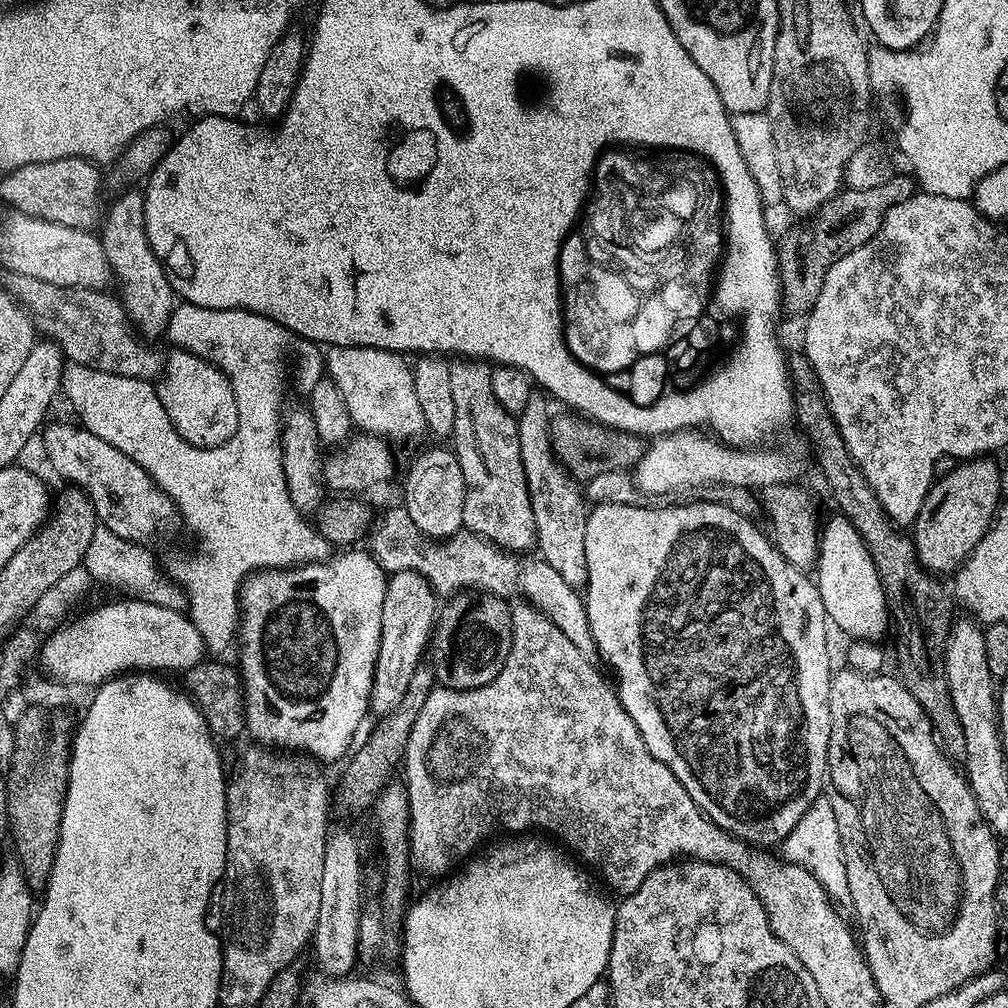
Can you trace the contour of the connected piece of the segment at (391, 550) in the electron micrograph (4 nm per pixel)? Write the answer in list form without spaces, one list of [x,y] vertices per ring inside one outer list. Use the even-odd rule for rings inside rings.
[[[398,506],[386,510],[385,515],[377,523],[371,535],[371,540],[371,555],[375,557],[381,568],[387,573],[418,572],[428,578],[433,589],[441,590],[440,588],[446,588],[450,590],[449,592],[464,590],[460,588],[470,584],[473,585],[472,570],[471,572],[469,570],[469,558],[460,552],[450,555],[448,549],[439,546],[441,544],[439,541],[427,538],[423,532],[420,532],[409,519],[408,513],[401,511]],[[396,558],[398,558],[398,562],[396,562]]]

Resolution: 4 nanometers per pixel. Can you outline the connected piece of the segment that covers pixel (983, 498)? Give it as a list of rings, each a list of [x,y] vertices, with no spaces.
[[[971,458],[957,463],[957,468],[952,468],[942,480],[937,479],[928,492],[924,505],[921,506],[919,518],[914,524],[916,538],[914,537],[915,558],[928,572],[955,573],[960,565],[968,559],[969,554],[978,546],[983,536],[988,535],[993,519],[1002,503],[1000,489],[1001,465],[995,464],[992,458]]]

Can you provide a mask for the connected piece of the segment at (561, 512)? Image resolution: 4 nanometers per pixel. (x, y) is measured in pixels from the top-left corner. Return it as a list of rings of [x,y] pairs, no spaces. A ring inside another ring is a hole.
[[[533,394],[526,410],[519,413],[516,426],[528,493],[535,510],[536,544],[539,555],[562,574],[566,586],[584,590],[588,587],[588,567],[586,554],[582,554],[580,522],[588,520],[589,509],[586,507],[585,493],[578,487],[569,469],[556,461],[557,449],[551,442],[549,419],[550,408],[544,405],[540,394]]]

